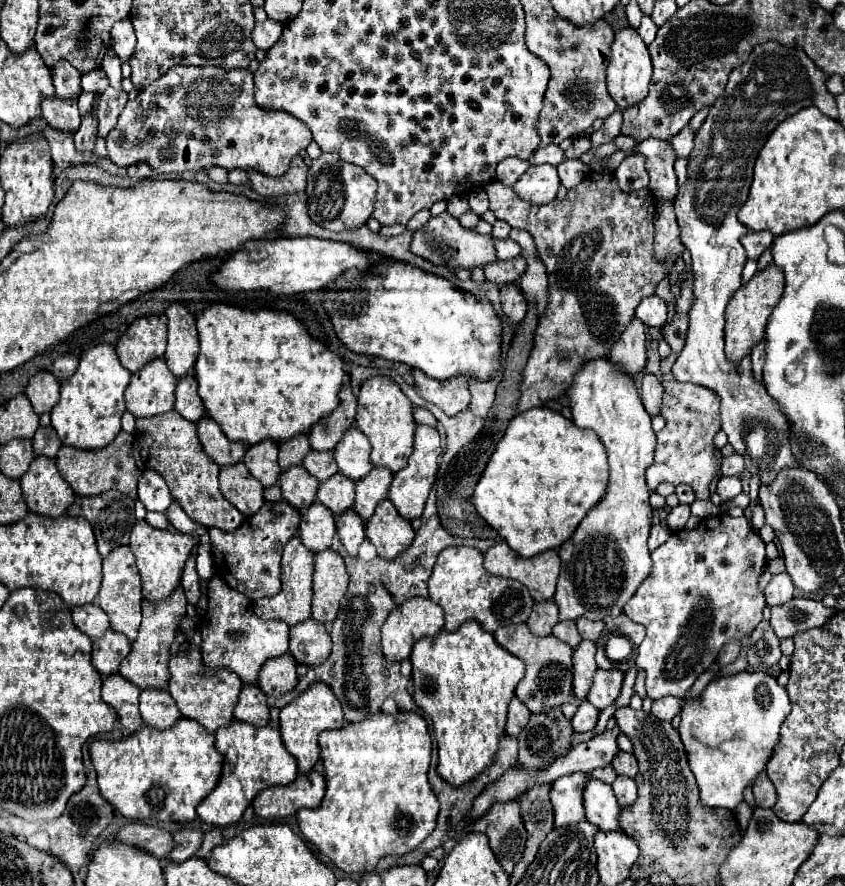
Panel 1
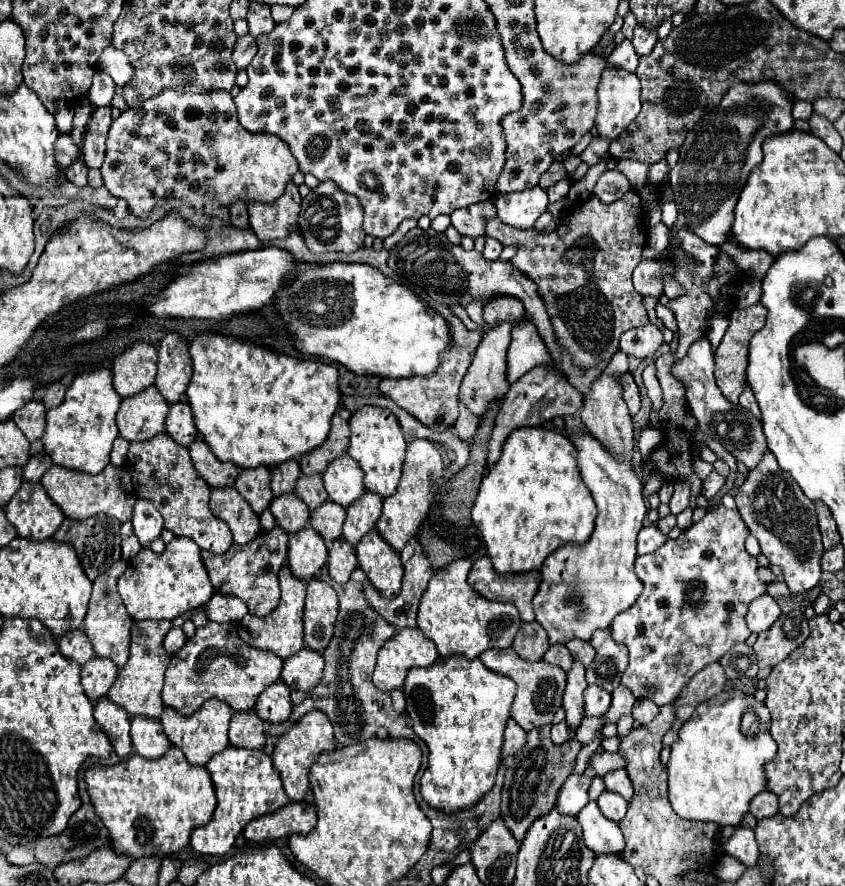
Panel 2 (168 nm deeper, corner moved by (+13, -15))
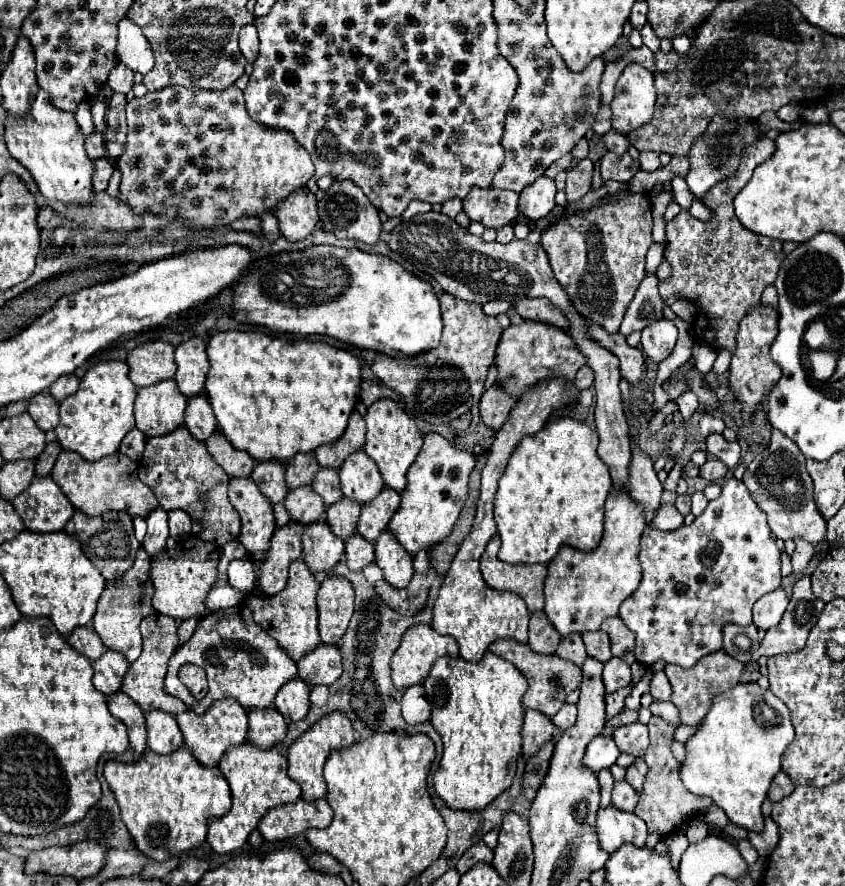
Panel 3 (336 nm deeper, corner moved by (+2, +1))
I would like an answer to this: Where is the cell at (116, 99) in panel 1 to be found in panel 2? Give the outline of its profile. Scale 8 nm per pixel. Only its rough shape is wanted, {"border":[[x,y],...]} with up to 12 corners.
{"border":[[95,108],[85,138],[83,160],[101,168],[111,108]]}

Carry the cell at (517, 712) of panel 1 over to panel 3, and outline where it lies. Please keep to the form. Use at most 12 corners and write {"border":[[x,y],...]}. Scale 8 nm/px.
{"border":[[526,710],[522,750],[536,754],[554,736],[548,716]]}

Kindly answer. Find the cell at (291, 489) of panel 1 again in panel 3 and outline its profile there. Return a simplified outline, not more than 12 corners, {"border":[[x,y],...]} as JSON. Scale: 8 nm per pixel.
{"border":[[310,486],[290,490],[284,506],[292,520],[312,524],[326,504]]}

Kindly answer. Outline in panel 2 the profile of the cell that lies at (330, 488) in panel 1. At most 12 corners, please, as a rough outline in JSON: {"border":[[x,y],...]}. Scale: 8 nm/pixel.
{"border":[[331,500],[311,512],[311,526],[331,544],[341,538],[343,506]]}

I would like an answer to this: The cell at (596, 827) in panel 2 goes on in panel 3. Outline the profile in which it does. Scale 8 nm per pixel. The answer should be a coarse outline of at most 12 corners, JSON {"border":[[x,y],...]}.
{"border":[[612,806],[598,810],[596,828],[606,852],[624,842],[644,846],[646,822]]}

